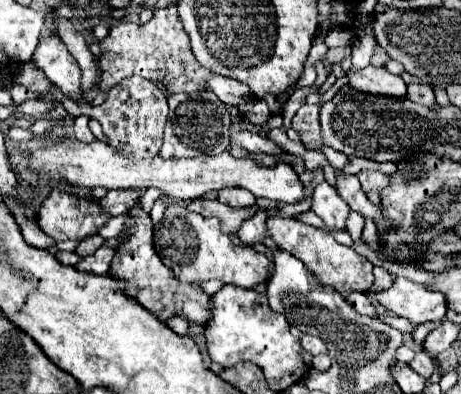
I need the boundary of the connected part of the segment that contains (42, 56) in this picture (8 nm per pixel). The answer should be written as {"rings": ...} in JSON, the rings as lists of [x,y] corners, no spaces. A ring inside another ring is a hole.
{"rings":[[[55,32],[43,34],[39,38],[39,44],[37,44],[31,60],[69,98],[75,98],[81,94],[81,88],[79,88],[81,70],[79,70],[77,62],[73,62],[73,56],[69,54],[69,50],[59,34],[55,34]]]}

